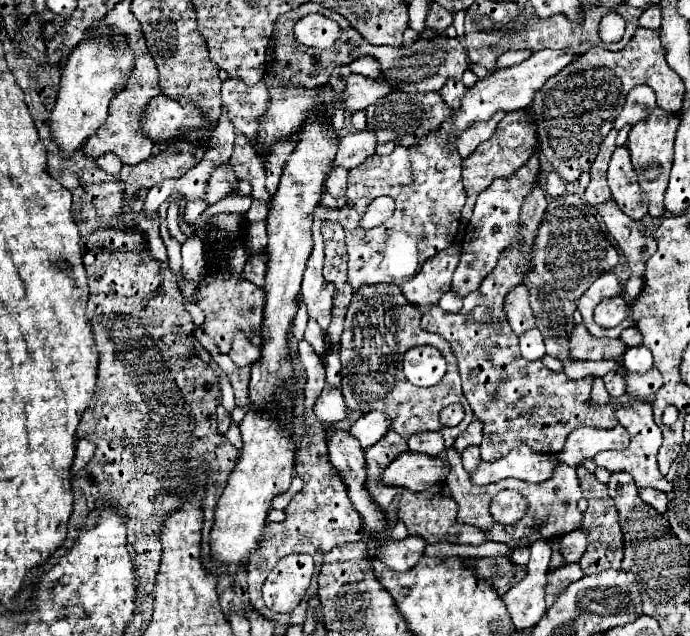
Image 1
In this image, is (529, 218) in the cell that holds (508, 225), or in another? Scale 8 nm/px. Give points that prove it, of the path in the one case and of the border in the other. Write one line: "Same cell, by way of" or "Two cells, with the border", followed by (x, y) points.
Two cells, with the border (519, 240), (519, 213), (521, 205), (524, 198), (532, 191), (532, 186), (535, 184), (537, 177), (542, 174)

